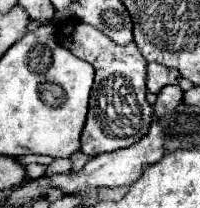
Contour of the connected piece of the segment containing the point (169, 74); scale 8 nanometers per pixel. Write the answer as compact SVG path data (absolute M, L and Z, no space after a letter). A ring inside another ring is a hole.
M148 63L146 73L148 73L148 77L146 77L148 91L152 91L152 93L158 93L166 85L178 85L178 81L180 81L178 69L170 69L160 63Z

